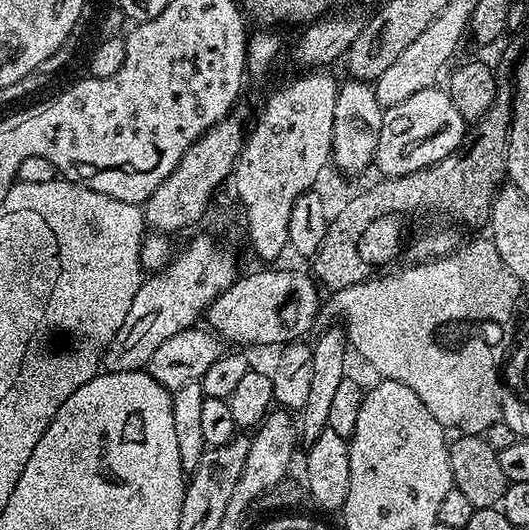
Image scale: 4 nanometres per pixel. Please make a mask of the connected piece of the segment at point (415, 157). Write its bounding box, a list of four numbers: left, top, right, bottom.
[373,87,468,177]

